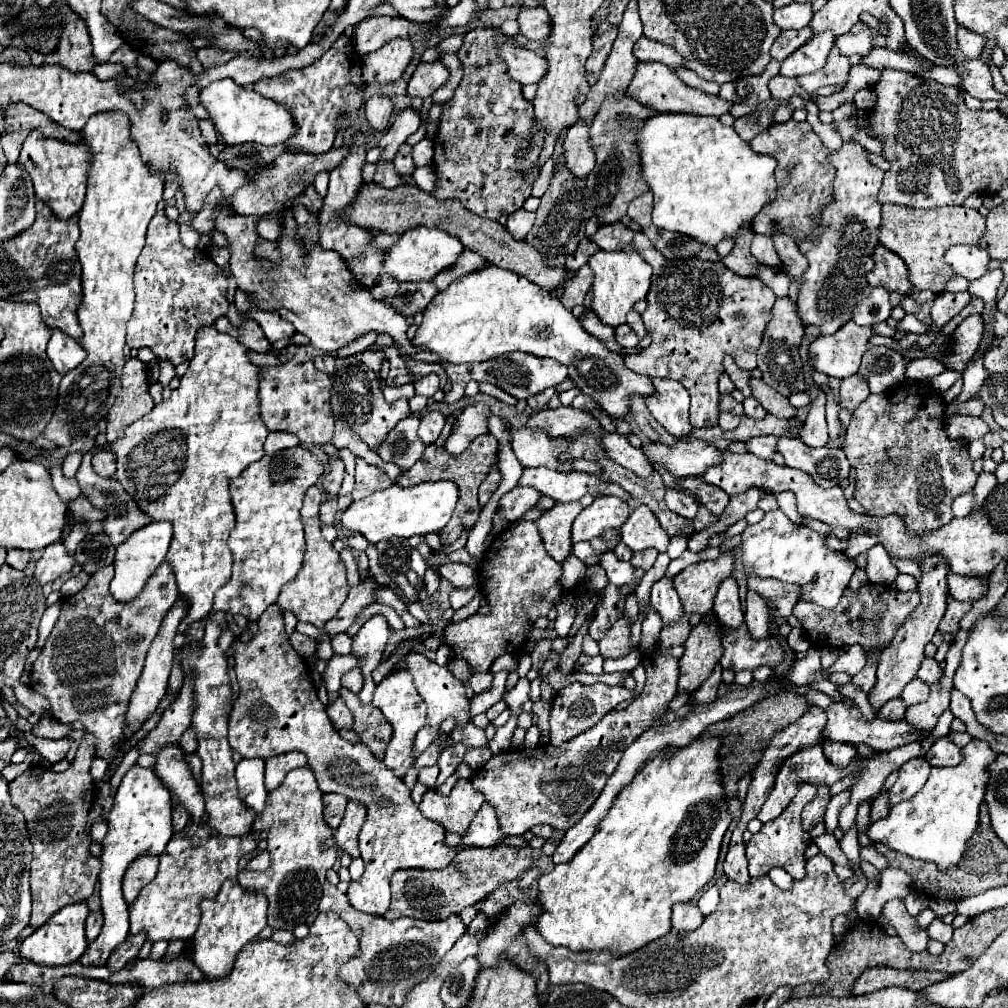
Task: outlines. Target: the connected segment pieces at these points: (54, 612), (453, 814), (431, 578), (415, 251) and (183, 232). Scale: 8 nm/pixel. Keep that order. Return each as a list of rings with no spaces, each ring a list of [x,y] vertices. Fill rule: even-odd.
[[[55,603],[55,605],[51,605],[51,607],[45,609],[45,613],[41,617],[41,623],[39,623],[39,637],[37,637],[37,645],[35,645],[37,649],[41,649],[45,645],[45,639],[49,637],[51,629],[53,629],[53,625],[57,621],[57,617],[59,617],[59,603]]]
[[[459,779],[449,795],[429,789],[423,795],[419,809],[427,819],[443,825],[447,833],[457,833],[463,837],[483,801],[483,793],[475,791],[469,779]]]
[[[427,569],[427,571],[425,571],[425,577],[423,577],[425,597],[431,597],[431,595],[439,589],[439,581],[441,581],[441,575],[439,575],[437,569]]]
[[[427,227],[407,229],[385,253],[381,275],[391,275],[397,281],[431,281],[441,269],[453,265],[461,251],[463,251],[461,241],[441,229],[427,229]]]
[[[189,223],[179,225],[179,235],[181,235],[183,245],[187,245],[189,249],[195,249],[195,245],[197,245],[197,241],[199,241],[199,233],[197,233]]]

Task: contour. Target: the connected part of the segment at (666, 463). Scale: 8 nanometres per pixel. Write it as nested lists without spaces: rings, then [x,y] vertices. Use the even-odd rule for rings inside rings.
[[[651,441],[643,443],[641,449],[651,465],[663,467],[675,479],[705,473],[707,467],[717,465],[721,461],[719,451],[707,441],[677,441],[673,445]]]

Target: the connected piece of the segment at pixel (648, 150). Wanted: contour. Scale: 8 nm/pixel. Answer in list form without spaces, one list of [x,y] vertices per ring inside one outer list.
[[[653,113],[647,119],[635,121],[629,115],[617,115],[617,125],[635,133],[641,153],[639,179],[653,191],[652,222],[675,233],[689,235],[701,243],[717,245],[723,237],[735,237],[743,223],[751,223],[765,203],[775,197],[775,159],[755,153],[733,127],[725,127],[717,117],[701,117],[687,113]]]

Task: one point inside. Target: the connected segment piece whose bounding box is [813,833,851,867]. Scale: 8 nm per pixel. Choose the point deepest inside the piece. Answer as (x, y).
(827, 843)

